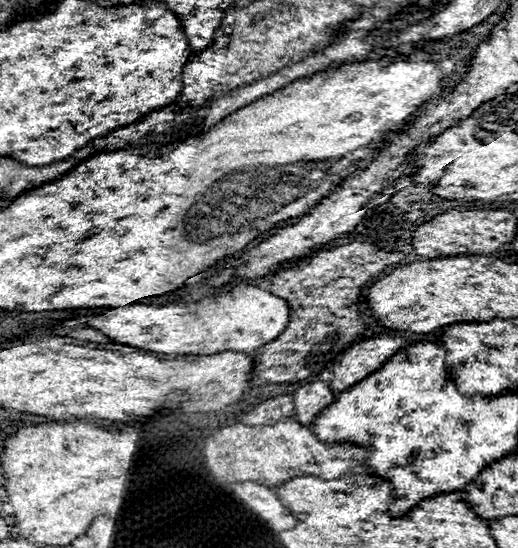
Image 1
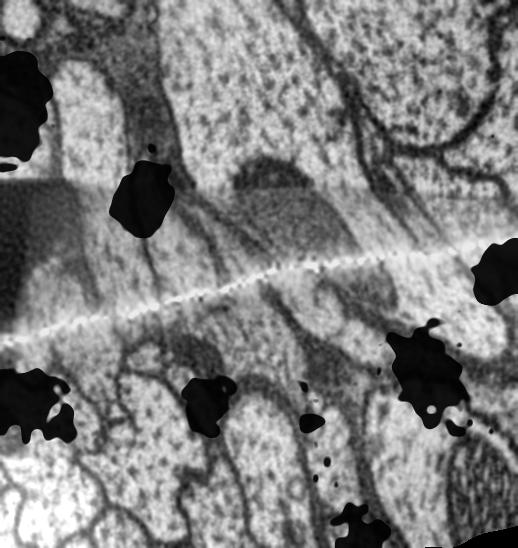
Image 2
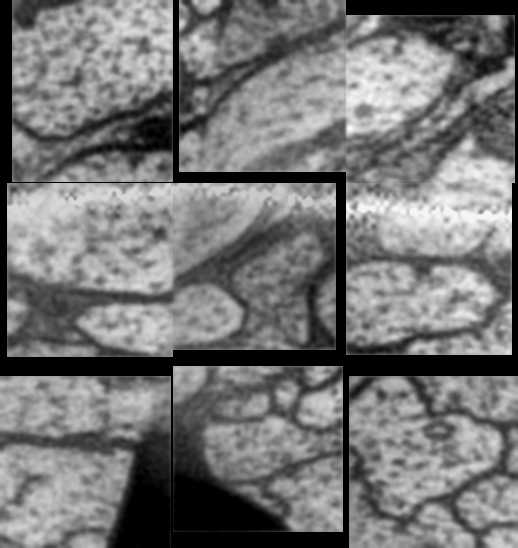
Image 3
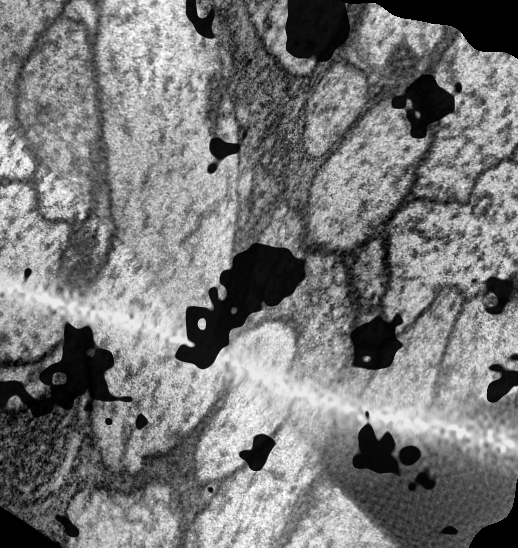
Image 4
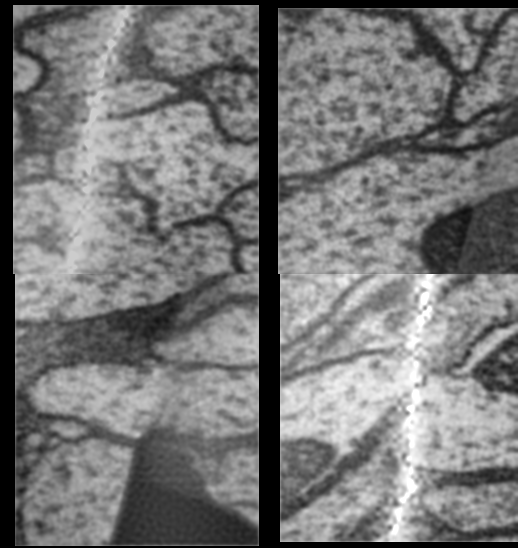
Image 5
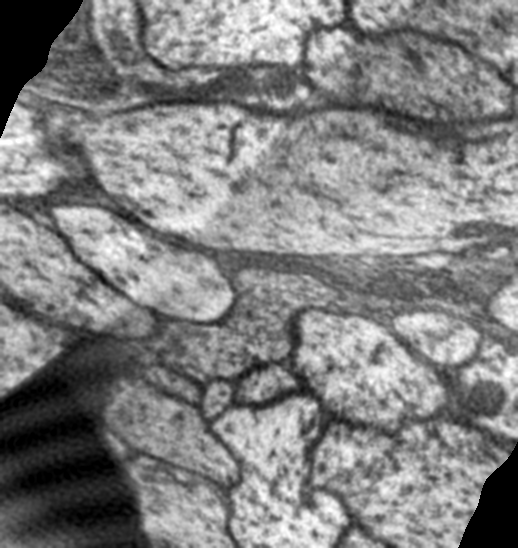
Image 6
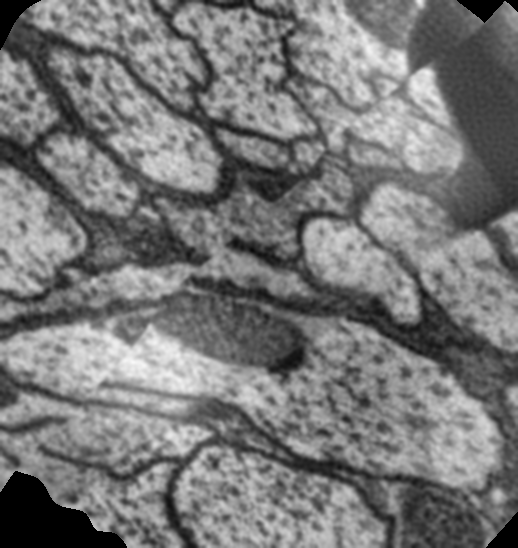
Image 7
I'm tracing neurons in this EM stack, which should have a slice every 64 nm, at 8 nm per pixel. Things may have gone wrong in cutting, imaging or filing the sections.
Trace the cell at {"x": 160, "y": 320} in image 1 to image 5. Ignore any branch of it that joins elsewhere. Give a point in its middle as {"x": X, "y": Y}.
{"x": 239, "y": 335}

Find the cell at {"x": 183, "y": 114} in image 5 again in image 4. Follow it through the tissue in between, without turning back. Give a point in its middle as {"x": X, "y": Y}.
{"x": 436, "y": 244}

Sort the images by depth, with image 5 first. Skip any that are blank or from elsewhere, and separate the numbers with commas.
5, 2, 7, 1, 3, 4, 6

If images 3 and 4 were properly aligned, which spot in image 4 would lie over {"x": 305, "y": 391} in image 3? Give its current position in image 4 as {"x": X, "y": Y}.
{"x": 385, "y": 300}

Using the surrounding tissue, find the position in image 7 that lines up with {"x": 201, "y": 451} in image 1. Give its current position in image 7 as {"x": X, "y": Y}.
{"x": 461, "y": 172}

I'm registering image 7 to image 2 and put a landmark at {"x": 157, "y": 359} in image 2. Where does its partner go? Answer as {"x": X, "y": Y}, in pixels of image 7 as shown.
{"x": 298, "y": 157}

